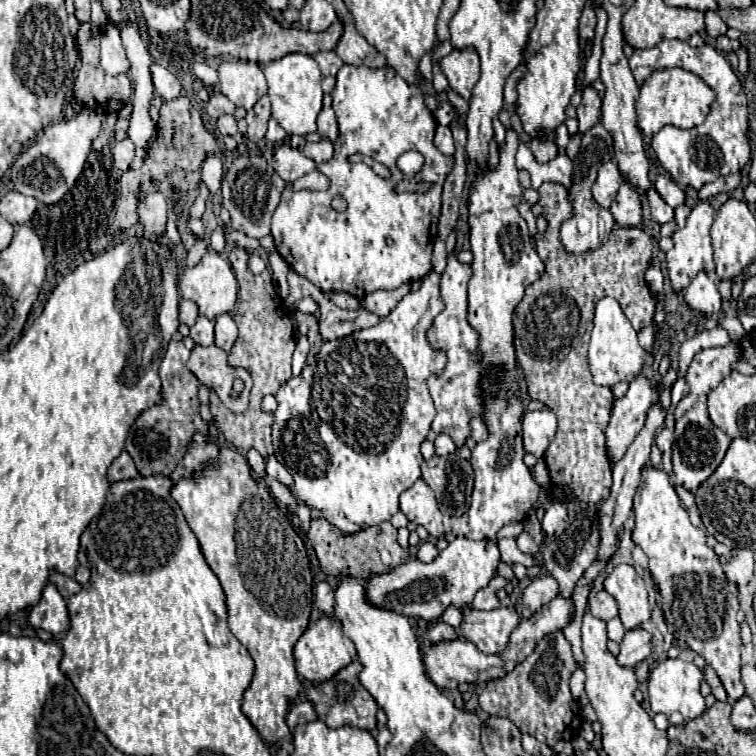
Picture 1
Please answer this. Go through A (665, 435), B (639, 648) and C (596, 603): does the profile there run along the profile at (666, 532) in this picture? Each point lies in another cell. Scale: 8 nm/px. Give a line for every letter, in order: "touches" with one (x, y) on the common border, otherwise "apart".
A: touches (666, 472)
B: apart
C: apart

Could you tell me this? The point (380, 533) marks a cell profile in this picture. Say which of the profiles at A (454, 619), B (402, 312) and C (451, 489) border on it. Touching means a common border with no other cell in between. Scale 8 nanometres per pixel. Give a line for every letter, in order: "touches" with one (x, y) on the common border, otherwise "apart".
A: apart
B: touches (353, 531)
C: apart

